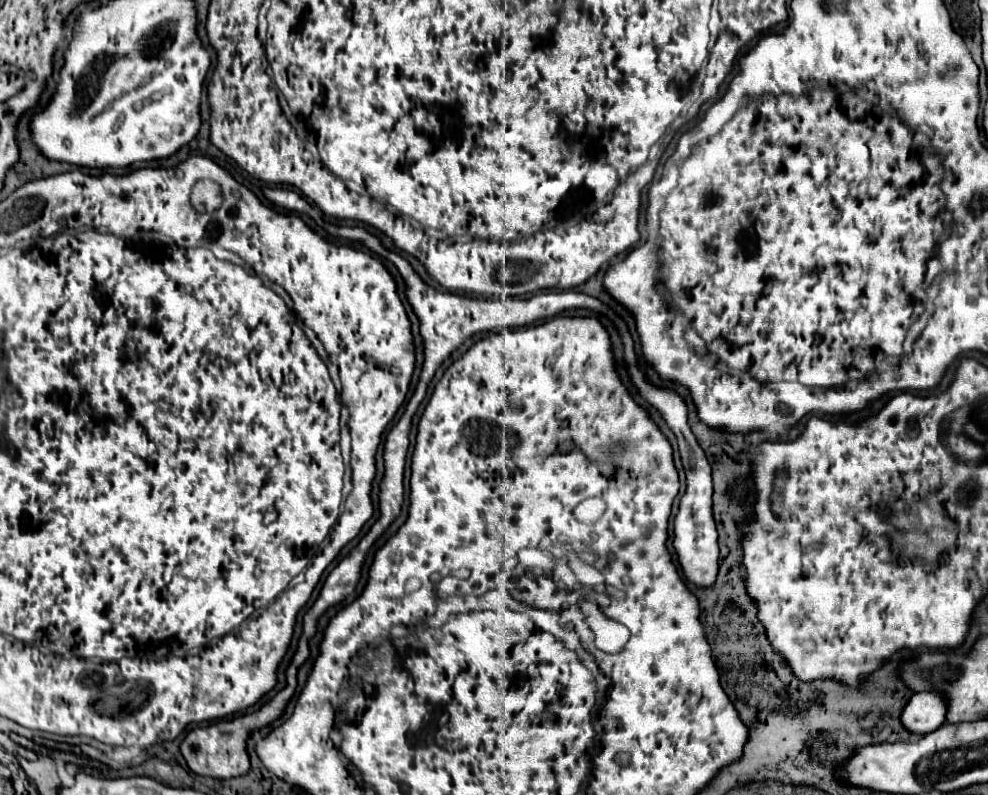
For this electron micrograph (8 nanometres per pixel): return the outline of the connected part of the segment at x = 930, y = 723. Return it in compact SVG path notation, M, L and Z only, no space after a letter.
M917 693L903 707L901 723L909 733L927 735L945 723L945 697L941 693Z

